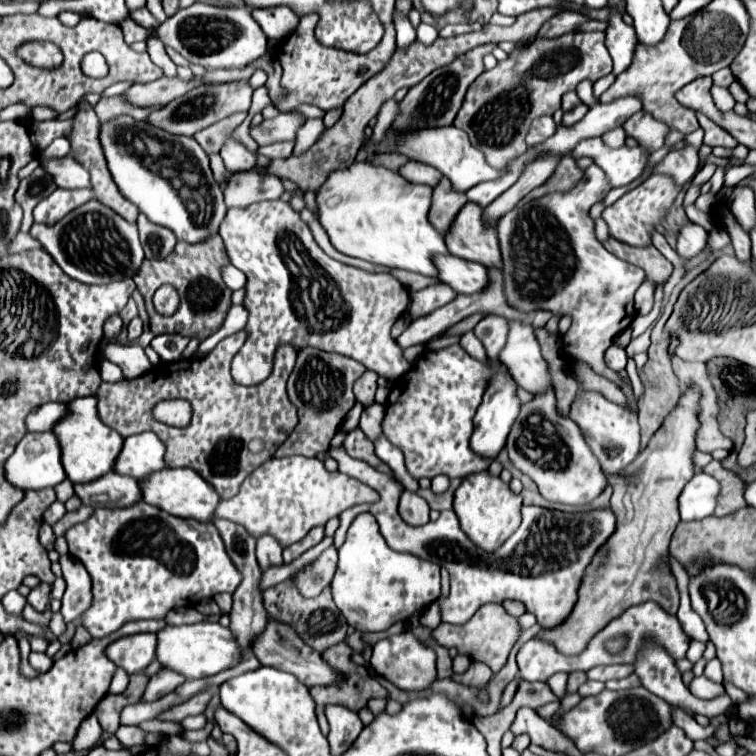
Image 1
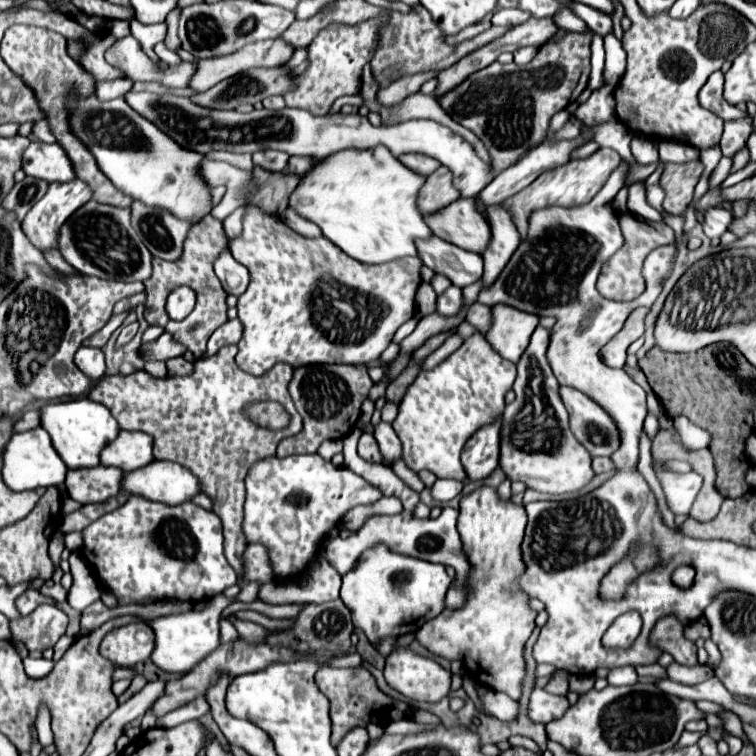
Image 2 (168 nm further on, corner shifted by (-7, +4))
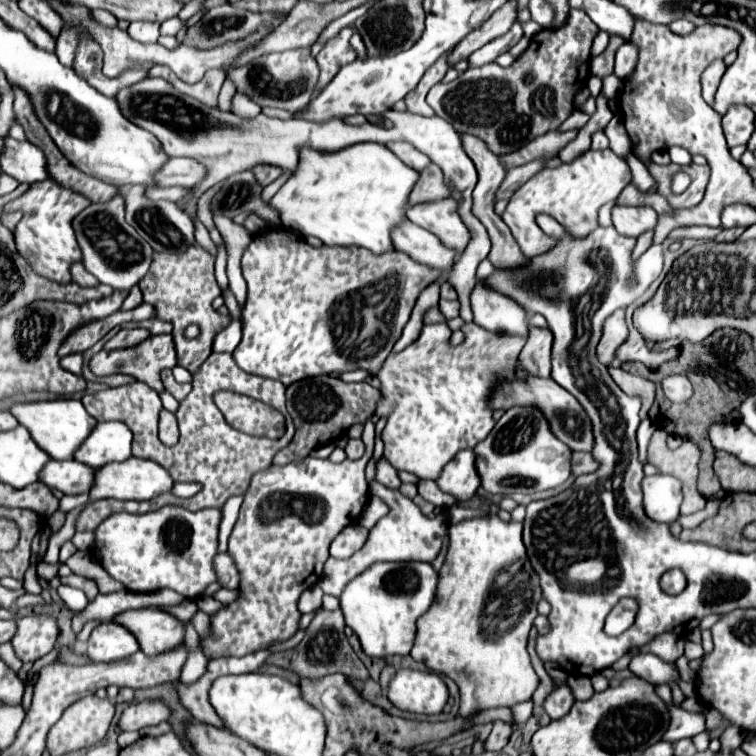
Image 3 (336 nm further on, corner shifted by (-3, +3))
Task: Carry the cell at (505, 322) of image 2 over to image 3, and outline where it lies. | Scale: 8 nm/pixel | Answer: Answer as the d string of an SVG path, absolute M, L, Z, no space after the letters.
M478 280L470 292L474 322L490 332L522 334L528 336L528 316L526 312L504 294L492 294L486 282Z

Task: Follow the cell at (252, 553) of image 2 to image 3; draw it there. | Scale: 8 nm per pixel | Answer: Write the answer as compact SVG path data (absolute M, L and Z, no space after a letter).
M226 552L214 556L214 570L218 574L218 584L222 588L234 590L234 586L238 586L238 570Z

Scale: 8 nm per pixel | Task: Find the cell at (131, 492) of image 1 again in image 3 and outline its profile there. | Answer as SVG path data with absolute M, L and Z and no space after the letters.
M50 460L46 470L42 470L40 482L44 482L48 488L62 490L64 494L82 494L88 492L94 482L94 468L76 460Z

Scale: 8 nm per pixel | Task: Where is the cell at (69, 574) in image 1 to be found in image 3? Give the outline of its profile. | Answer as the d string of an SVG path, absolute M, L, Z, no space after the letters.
M60 586L58 588L58 594L66 602L66 606L70 610L74 610L74 612L82 612L88 606L88 602L90 602L82 590L72 588L72 586Z

